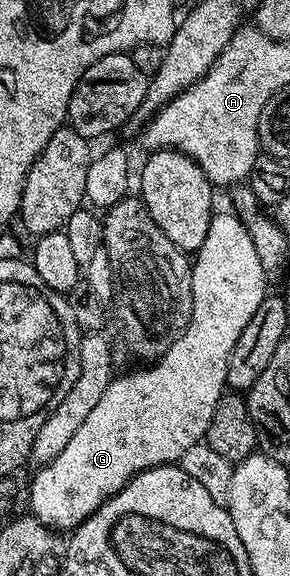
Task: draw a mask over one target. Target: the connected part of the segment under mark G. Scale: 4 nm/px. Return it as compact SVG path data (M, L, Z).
M216 211L209 222L209 234L198 252L194 253L191 266L193 282L193 310L186 333L179 342L158 360L139 366L136 372L116 375L101 394L99 406L85 417L77 434L48 464L42 465L32 478L35 489L31 492L30 515L45 526L56 530L74 530L85 518L95 513L113 494L117 494L139 472L156 468L162 464L176 463L189 446L200 443L213 422L213 410L227 388L229 354L241 338L241 330L249 326L257 306L268 295L269 283L263 276L256 247L238 217L230 211Z

